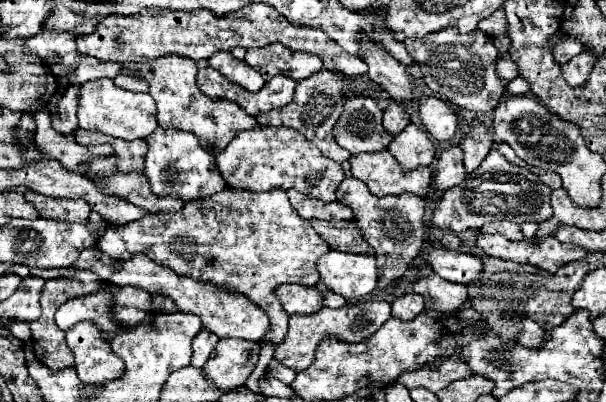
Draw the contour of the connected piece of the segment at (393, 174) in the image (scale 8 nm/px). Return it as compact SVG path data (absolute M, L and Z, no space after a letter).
M388 150L364 155L352 155L352 177L366 183L372 195L400 195L400 193L414 193L424 197L430 191L432 171L430 167L418 167L414 171L404 173L402 167Z

